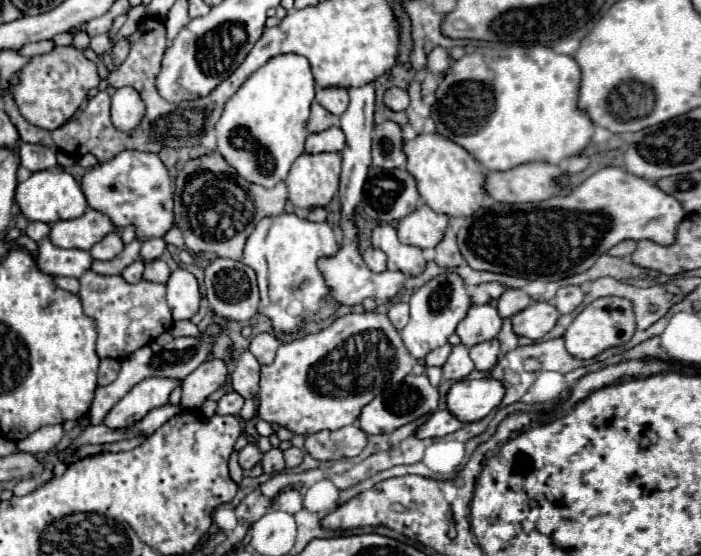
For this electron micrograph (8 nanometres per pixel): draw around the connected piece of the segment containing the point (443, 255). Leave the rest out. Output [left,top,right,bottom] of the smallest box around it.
[435,227,465,267]

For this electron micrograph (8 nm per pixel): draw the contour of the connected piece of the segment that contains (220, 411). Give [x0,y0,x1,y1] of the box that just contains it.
[217,393,243,415]

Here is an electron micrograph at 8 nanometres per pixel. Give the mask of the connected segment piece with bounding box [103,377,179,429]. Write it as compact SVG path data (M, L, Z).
M149 377L135 385L121 401L113 405L113 409L105 415L103 425L111 429L125 429L141 421L151 409L165 405L169 401L171 391L179 385L179 381Z

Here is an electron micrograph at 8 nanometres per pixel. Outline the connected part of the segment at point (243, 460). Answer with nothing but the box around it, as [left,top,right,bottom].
[239,445,261,473]

